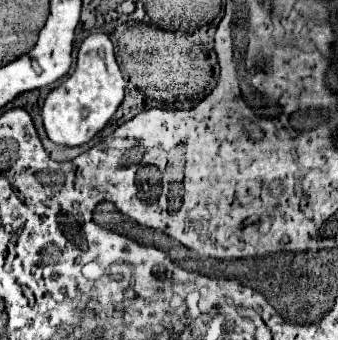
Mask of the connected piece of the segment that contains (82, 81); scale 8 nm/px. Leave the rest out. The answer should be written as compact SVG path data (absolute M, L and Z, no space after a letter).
M101 31L91 33L79 47L75 73L69 79L65 79L59 87L49 91L43 103L41 117L49 139L57 145L69 145L69 147L87 143L115 115L119 103L123 101L123 93L125 93L125 79L115 61L115 47L109 35Z

